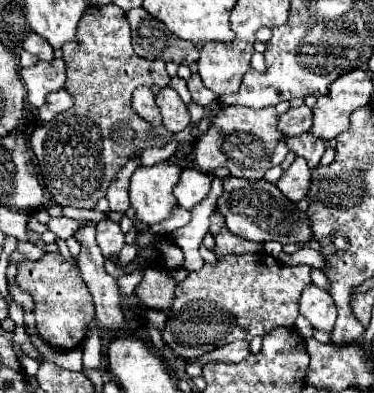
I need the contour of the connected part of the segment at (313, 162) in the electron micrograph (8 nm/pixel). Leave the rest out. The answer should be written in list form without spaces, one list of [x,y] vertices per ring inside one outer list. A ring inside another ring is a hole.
[[[304,133],[304,135],[298,135],[298,137],[290,137],[288,149],[294,151],[296,155],[304,157],[308,161],[310,169],[316,169],[324,151],[326,151],[326,141],[314,137],[312,133]]]

